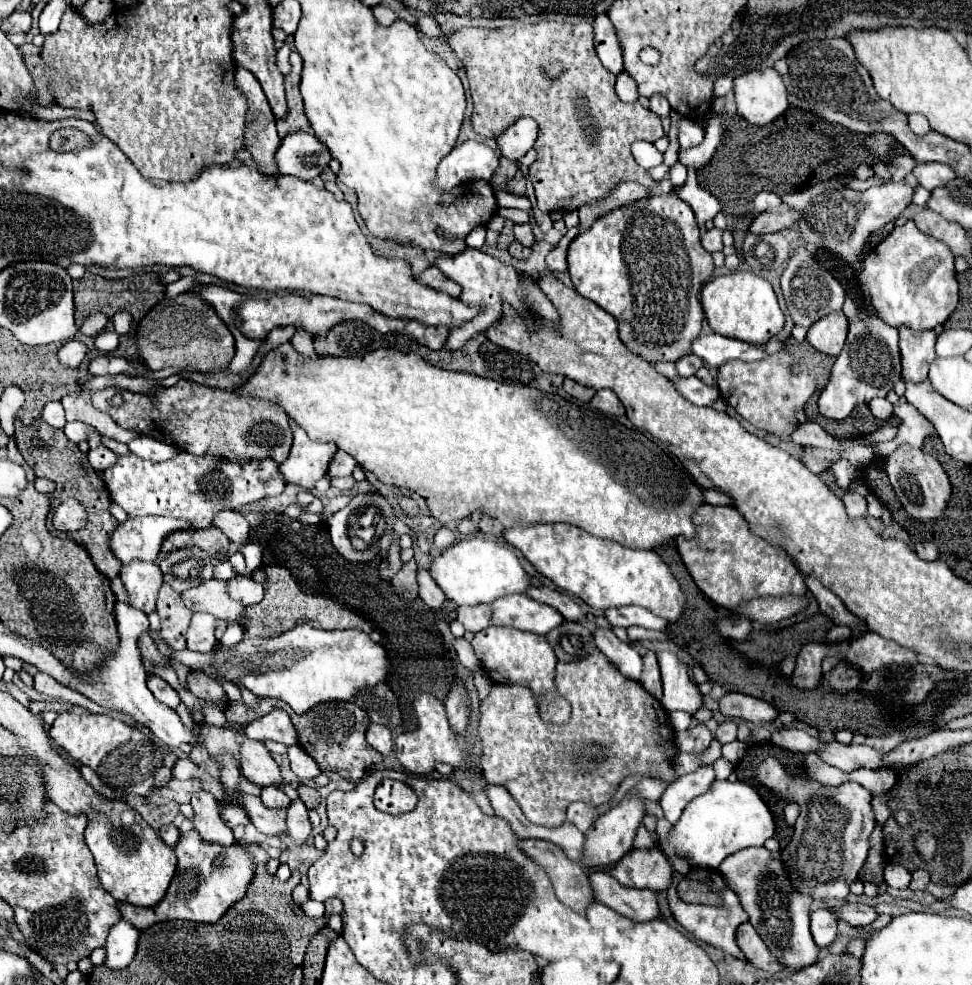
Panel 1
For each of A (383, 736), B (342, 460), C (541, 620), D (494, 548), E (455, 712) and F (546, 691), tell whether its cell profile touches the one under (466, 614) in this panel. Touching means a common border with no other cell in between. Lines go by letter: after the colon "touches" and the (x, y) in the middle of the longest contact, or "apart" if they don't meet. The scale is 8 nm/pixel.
A: apart
B: apart
C: touches (491, 614)
D: touches (474, 605)
E: apart
F: touches (484, 629)

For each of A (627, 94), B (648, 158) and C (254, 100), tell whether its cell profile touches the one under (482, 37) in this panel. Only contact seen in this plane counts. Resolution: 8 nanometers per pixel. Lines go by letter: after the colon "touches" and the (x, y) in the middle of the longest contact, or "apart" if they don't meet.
A: touches (618, 95)
B: touches (634, 157)
C: apart

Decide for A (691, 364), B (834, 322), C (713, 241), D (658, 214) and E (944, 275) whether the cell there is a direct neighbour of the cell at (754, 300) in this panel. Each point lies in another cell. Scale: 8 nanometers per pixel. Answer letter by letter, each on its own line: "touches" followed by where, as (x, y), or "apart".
A: apart
B: apart
C: apart
D: touches (700, 299)
E: apart

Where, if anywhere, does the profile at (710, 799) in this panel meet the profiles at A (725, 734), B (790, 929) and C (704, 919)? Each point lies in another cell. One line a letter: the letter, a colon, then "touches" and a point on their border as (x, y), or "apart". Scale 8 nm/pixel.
A: apart
B: touches (736, 852)
C: touches (705, 868)

